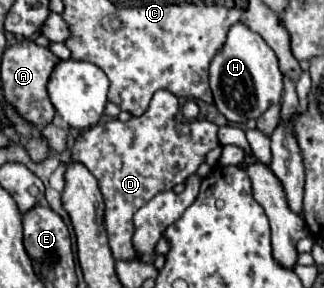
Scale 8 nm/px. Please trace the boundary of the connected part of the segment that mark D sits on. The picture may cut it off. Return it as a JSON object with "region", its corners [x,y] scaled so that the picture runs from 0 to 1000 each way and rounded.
{"region":[[[488,316],[438,406],[377,427],[340,413],[247,462],[222,510],[222,559],[253,566],[302,628],[321,684],[321,788],[358,899],[420,899],[407,844],[414,740],[506,656],[574,628],[636,559],[648,517],[673,510],[673,434],[654,420],[549,420],[549,337],[525,316]]]}

